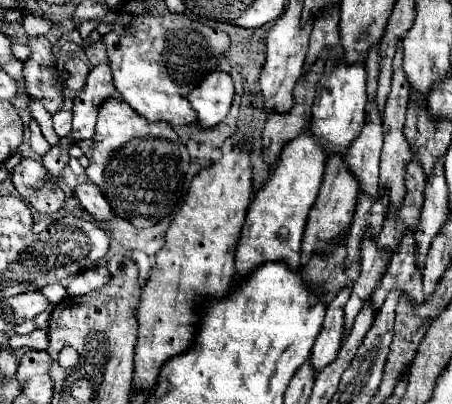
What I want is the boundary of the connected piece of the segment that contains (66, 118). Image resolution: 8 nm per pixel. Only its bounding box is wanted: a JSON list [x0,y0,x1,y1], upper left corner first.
[52,110,72,136]

